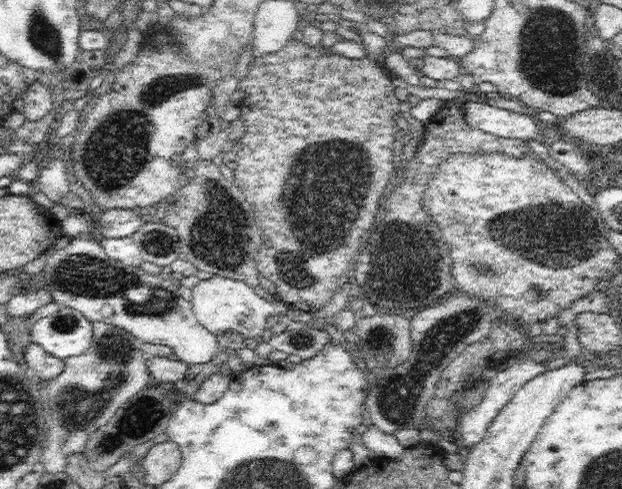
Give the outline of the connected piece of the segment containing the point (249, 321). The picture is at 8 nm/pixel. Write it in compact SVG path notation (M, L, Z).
M215 276L209 280L201 280L192 289L192 308L200 326L219 336L225 332L235 331L245 339L259 340L263 336L267 320L272 315L283 316L288 312L289 306L280 298L274 296L272 300L263 300L255 294L255 290L241 280L233 280Z

